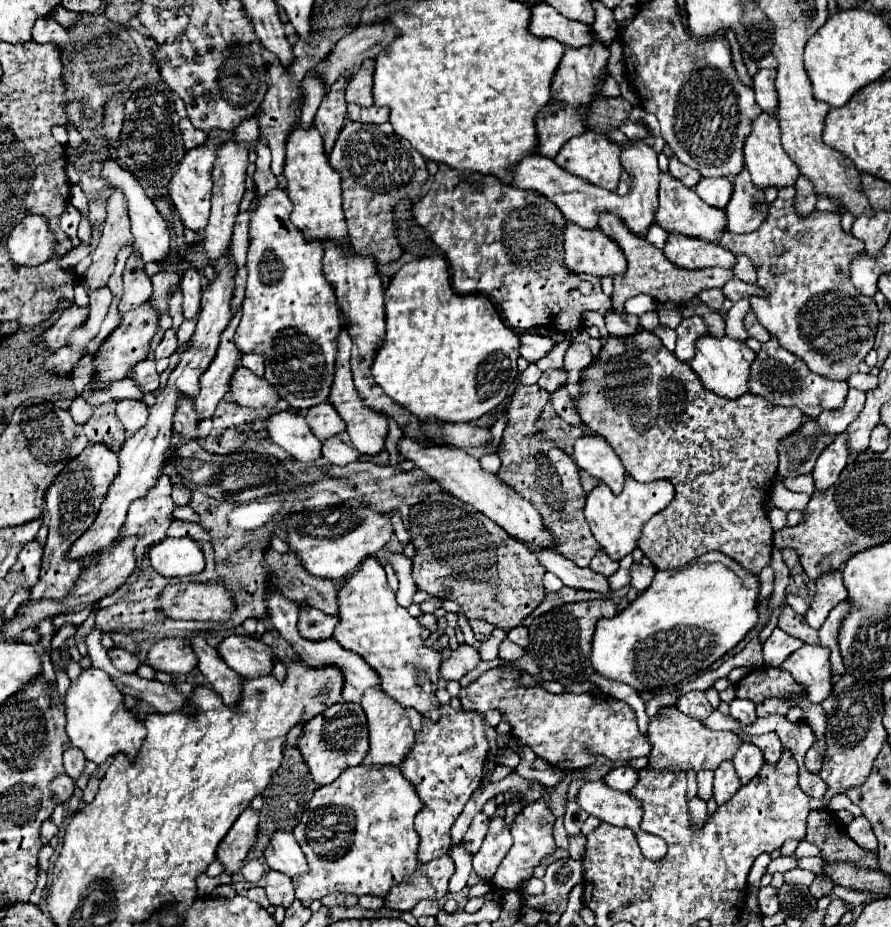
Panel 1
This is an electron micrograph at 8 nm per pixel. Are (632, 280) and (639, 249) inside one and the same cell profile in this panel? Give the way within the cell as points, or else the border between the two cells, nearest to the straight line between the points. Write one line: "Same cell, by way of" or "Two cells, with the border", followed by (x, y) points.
Same cell, by way of (635, 265)

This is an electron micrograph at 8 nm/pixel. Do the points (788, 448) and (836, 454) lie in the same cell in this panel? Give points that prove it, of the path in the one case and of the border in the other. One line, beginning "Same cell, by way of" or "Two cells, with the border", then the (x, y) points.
Two cells, with the border (812, 475), (816, 462), (820, 457), (820, 454), (825, 453), (826, 448), (832, 445), (832, 442), (834, 442), (834, 440), (836, 439), (837, 434)

